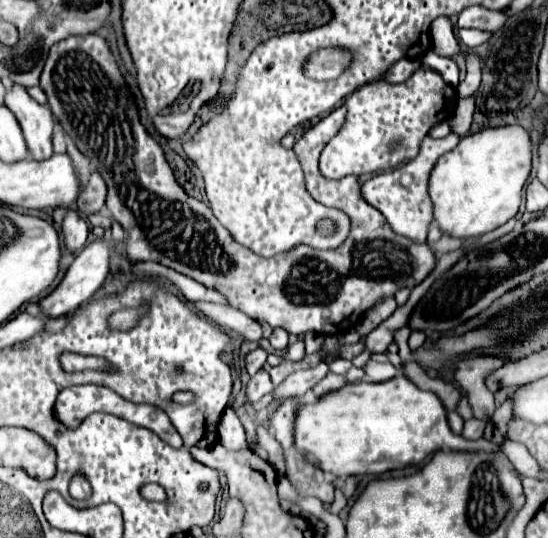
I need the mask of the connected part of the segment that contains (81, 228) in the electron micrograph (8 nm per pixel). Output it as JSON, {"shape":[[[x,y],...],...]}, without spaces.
{"shape":[[[68,209],[68,215],[62,223],[62,233],[64,233],[66,249],[70,249],[72,253],[80,251],[88,239],[88,225],[86,225],[84,215],[76,209]]]}

